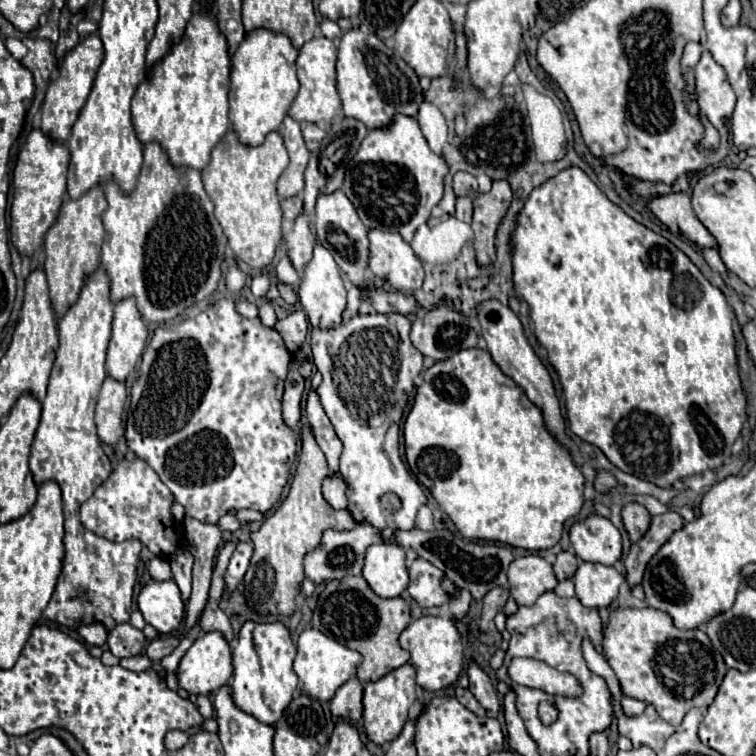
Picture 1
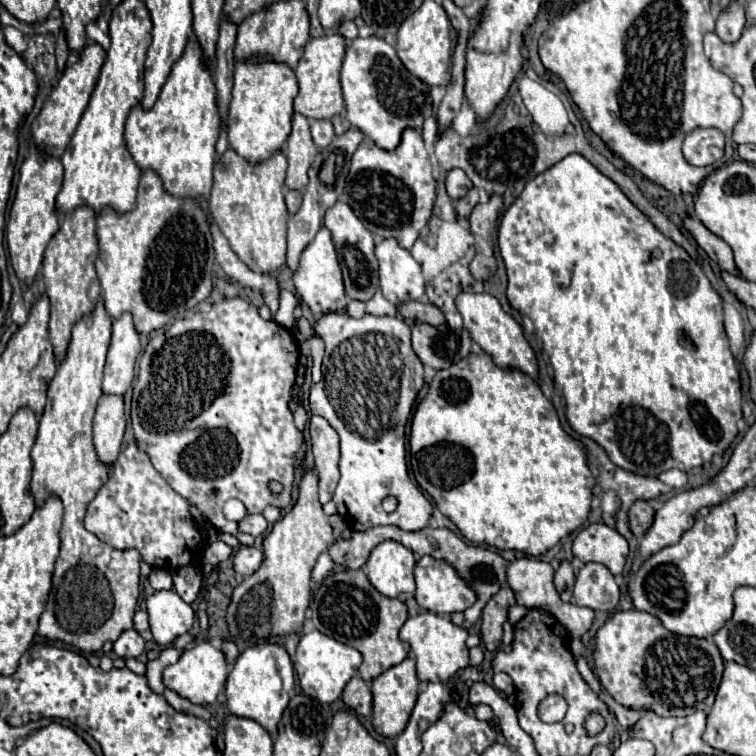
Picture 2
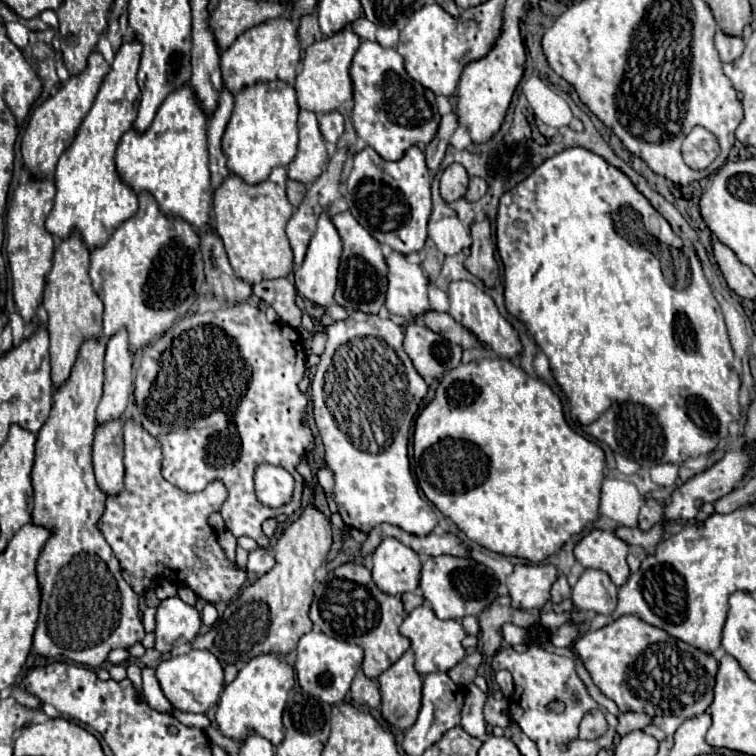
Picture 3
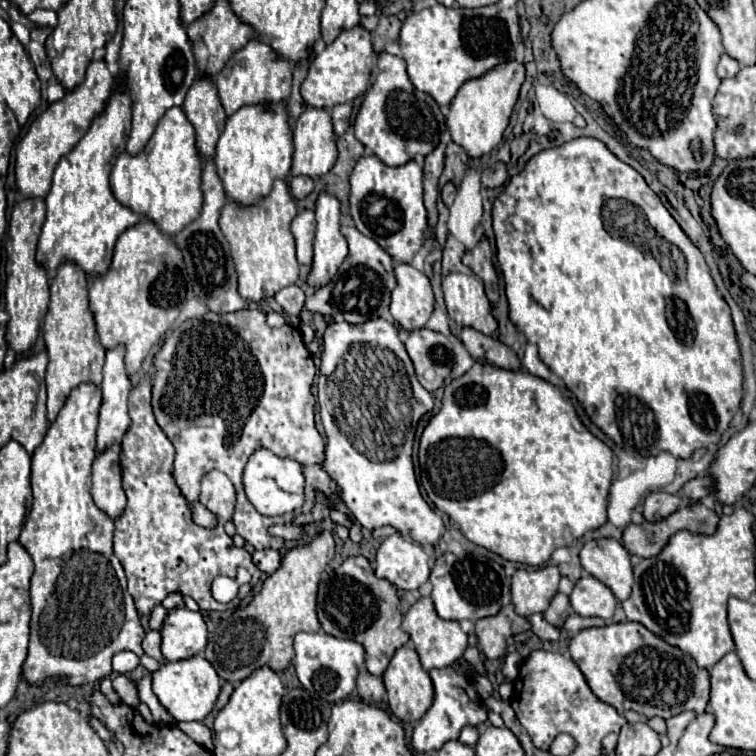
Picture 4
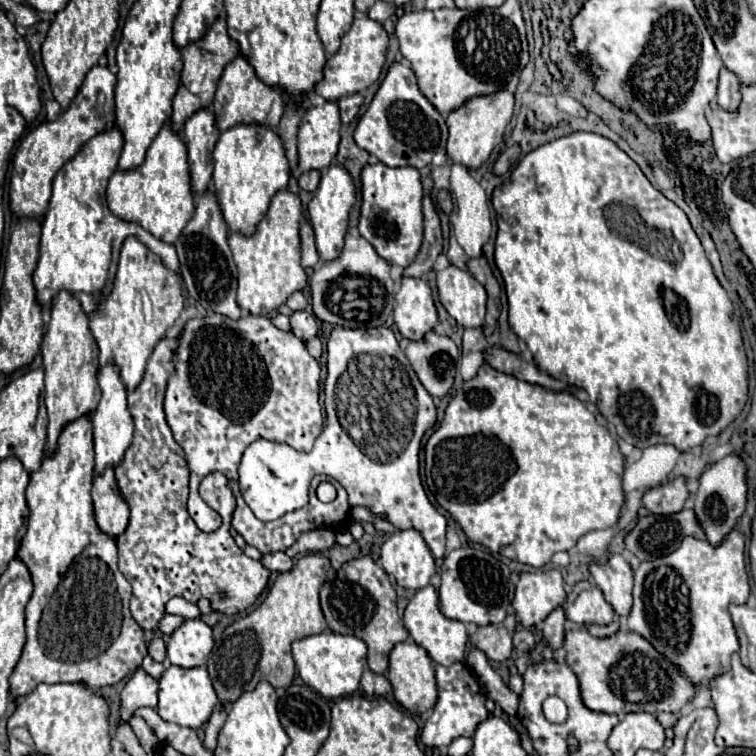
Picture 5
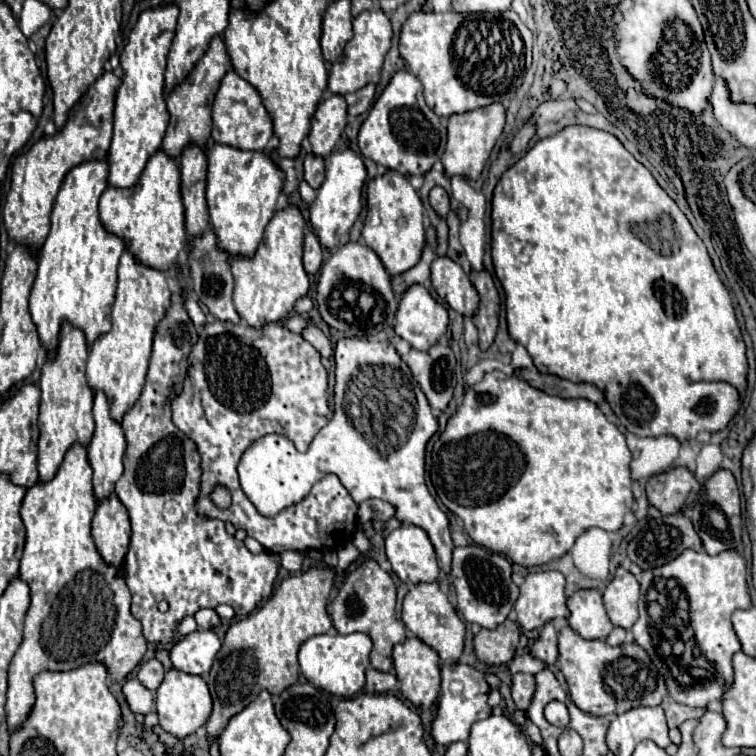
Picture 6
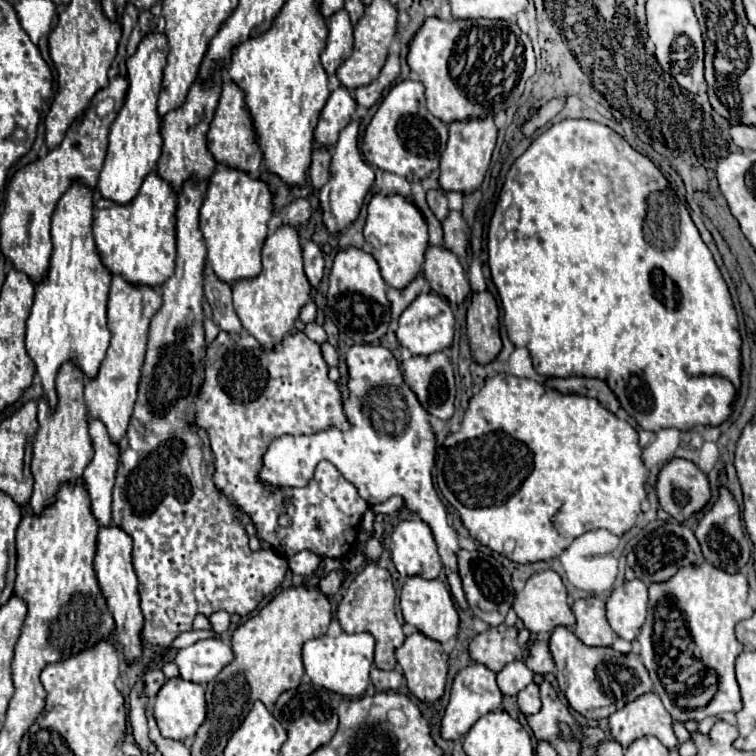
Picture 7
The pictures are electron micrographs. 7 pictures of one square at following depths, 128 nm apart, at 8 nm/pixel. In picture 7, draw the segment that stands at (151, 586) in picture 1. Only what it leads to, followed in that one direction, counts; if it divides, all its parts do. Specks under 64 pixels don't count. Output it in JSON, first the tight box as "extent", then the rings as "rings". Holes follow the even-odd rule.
{"extent":[174,638,232,684],"rings":[[[220,638],[198,640],[192,646],[178,650],[174,658],[180,676],[196,684],[208,684],[230,662],[232,650]]]}

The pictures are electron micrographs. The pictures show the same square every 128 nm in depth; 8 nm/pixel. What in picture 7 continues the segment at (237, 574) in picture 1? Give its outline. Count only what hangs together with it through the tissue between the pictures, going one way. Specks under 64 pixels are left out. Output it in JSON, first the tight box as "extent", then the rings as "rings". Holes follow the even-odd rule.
{"extent":[288,552,320,576],"rings":[[[298,552],[294,556],[288,558],[288,568],[294,572],[294,574],[300,574],[300,576],[310,576],[316,566],[320,562],[320,556],[316,556],[314,552]]]}

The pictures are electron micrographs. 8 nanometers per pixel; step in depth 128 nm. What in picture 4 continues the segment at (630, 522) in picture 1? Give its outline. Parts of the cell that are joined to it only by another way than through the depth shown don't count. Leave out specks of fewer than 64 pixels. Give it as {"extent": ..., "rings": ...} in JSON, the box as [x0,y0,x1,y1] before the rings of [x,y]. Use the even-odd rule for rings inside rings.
{"extent":[642,492,680,522],"rings":[[[652,492],[652,494],[648,494],[648,498],[644,502],[644,510],[642,510],[644,520],[646,522],[660,522],[666,516],[670,516],[672,512],[676,512],[678,504],[680,504],[678,496],[664,494],[664,492]]]}

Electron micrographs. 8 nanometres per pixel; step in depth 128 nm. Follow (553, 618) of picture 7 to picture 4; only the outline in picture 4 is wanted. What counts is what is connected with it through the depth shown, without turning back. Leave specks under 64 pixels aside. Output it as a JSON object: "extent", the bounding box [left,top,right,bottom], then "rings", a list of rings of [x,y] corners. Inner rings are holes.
{"extent":[510,564,560,618],"rings":[[[554,564],[516,570],[510,584],[516,614],[530,618],[534,612],[544,612],[558,592],[558,580],[560,574]]]}

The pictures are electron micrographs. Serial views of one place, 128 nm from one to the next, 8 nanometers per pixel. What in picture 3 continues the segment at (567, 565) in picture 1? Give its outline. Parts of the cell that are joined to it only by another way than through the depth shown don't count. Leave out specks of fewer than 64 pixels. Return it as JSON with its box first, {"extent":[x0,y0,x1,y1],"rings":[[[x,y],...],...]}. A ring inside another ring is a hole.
{"extent":[552,574,570,604],"rings":[[[562,574],[552,586],[552,604],[566,604],[570,598],[570,584],[568,578]]]}

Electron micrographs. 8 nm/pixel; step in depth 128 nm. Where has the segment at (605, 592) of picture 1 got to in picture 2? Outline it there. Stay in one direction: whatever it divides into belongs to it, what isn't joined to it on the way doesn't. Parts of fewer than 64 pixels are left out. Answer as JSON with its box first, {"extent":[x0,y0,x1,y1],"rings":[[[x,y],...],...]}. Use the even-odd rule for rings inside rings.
{"extent":[574,562,620,612],"rings":[[[588,562],[576,574],[574,600],[594,612],[614,612],[620,600],[620,586],[604,564]]]}

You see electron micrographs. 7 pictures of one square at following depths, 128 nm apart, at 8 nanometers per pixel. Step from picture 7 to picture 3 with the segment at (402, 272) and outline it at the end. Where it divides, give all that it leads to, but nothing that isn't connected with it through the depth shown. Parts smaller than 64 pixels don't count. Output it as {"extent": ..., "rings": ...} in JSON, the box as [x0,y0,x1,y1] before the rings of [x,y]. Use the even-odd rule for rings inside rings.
{"extent":[344,146,432,254],"rings":[[[366,146],[352,158],[352,170],[346,180],[344,198],[352,216],[362,224],[378,242],[390,246],[400,254],[418,252],[426,242],[426,224],[432,212],[430,200],[430,170],[424,152],[410,146],[396,162],[384,160],[374,148]]]}

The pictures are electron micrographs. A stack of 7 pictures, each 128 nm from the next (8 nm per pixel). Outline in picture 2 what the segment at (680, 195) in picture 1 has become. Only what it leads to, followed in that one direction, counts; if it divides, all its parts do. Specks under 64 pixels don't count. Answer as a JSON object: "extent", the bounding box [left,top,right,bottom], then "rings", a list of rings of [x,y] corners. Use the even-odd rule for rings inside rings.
{"extent":[682,216,738,274],"rings":[[[686,216],[686,218],[682,220],[682,224],[684,224],[684,228],[692,234],[692,238],[696,240],[696,244],[702,246],[702,250],[704,250],[714,262],[718,262],[718,266],[720,266],[722,270],[728,270],[728,272],[732,272],[732,274],[738,274],[738,270],[736,270],[736,266],[734,266],[732,250],[730,250],[730,246],[728,246],[722,238],[718,238],[716,234],[712,234],[698,218]]]}

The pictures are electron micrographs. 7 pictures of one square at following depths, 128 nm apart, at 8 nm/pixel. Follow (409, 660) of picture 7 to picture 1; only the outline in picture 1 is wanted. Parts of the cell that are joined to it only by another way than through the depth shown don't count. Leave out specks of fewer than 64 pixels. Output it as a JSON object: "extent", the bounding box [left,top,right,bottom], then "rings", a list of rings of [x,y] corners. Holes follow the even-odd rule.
{"extent":[362,664,416,746],"rings":[[[404,664],[396,670],[392,670],[390,674],[386,674],[384,678],[380,678],[376,682],[368,682],[364,686],[364,698],[362,698],[364,714],[362,714],[362,720],[364,720],[364,732],[366,732],[368,740],[382,746],[386,742],[392,742],[402,732],[402,726],[408,720],[408,710],[416,700],[416,694],[414,694],[416,682],[414,682],[414,678],[416,678],[414,666]]]}

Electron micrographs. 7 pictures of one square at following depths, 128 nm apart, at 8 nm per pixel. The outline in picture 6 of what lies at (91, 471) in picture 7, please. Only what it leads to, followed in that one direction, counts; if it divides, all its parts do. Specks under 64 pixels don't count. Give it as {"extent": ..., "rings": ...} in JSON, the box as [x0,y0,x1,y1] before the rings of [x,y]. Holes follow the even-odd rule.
{"extent":[88,390,128,498],"rings":[[[98,390],[94,396],[96,430],[94,430],[94,436],[92,436],[90,446],[88,446],[88,460],[90,460],[90,466],[94,470],[94,494],[96,494],[96,498],[104,498],[114,490],[116,480],[122,476],[122,458],[124,458],[126,446],[128,446],[122,424],[110,416],[110,406],[112,406],[110,398],[102,390]]]}

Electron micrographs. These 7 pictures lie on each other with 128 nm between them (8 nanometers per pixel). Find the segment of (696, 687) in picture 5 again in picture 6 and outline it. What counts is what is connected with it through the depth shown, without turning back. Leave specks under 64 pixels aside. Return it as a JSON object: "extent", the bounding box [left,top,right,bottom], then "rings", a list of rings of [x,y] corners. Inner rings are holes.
{"extent":[558,626,668,716],"rings":[[[570,626],[558,634],[560,670],[568,682],[572,702],[594,716],[618,716],[638,706],[660,706],[668,696],[666,682],[644,648],[636,642],[610,646],[604,640],[586,640]]]}

